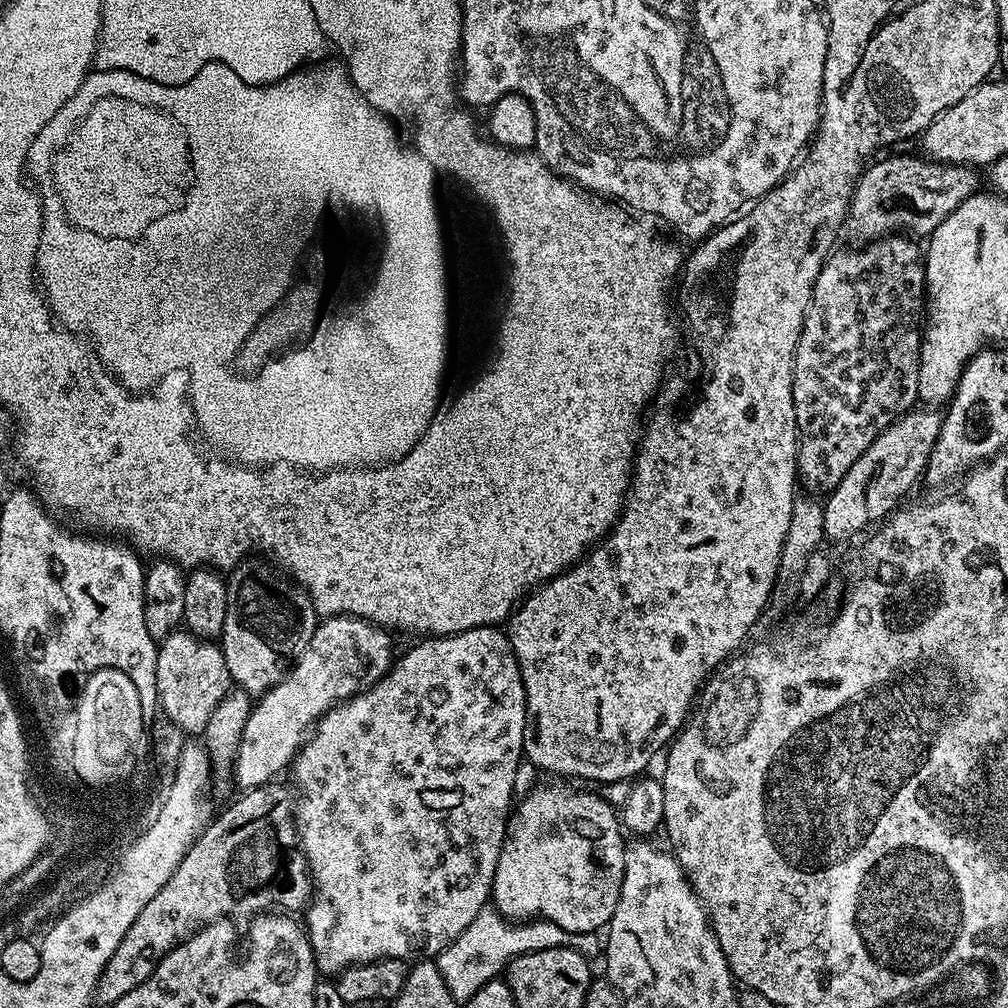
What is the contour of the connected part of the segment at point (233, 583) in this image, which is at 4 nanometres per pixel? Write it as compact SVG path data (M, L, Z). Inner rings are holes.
M264 558L241 560L227 573L226 583L228 593L226 594L225 626L224 631L218 637L218 643L224 652L226 670L230 670L233 685L248 692L250 697L259 698L288 675L289 662L295 661L306 650L318 623L316 608L312 604L312 599L295 580L289 578L279 567L273 566Z

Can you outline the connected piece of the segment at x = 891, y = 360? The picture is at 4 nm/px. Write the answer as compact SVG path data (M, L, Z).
M889 234L879 240L873 240L860 246L857 252L833 251L825 260L822 270L812 287L810 306L804 315L802 334L798 338L798 346L792 359L792 378L796 398L796 442L797 445L806 440L840 440L840 420L844 420L844 412L848 412L848 436L852 432L868 432L868 436L878 438L884 430L907 412L918 400L918 366L920 365L920 341L922 339L922 313L926 308L924 290L924 256L915 239L904 234Z

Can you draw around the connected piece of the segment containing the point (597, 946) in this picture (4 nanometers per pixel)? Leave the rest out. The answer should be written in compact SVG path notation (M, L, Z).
M486 906L477 914L474 922L470 922L470 926L458 934L456 941L435 957L434 963L450 994L457 1002L463 1002L471 998L479 988L486 986L489 980L499 977L516 956L551 948L572 948L592 962L595 961L595 956L601 955L602 940L595 932L567 932L562 930L562 926L543 918L513 922L496 911L495 907Z

